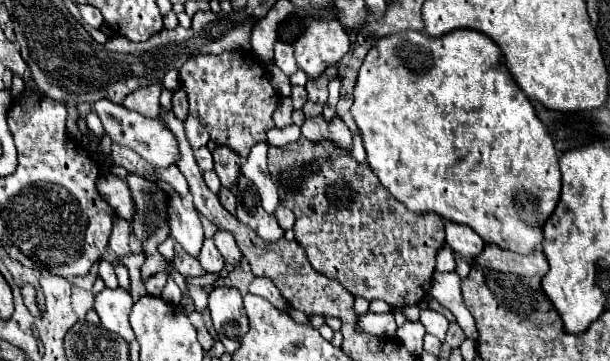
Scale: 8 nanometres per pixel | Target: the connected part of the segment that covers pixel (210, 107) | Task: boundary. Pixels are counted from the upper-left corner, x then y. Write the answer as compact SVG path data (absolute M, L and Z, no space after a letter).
M226 51L220 55L198 55L180 67L182 89L188 93L190 115L198 117L208 129L210 139L218 145L228 145L242 159L250 149L266 141L266 133L274 127L272 113L280 101L278 91L268 81L268 71L258 59L250 59L240 51Z

